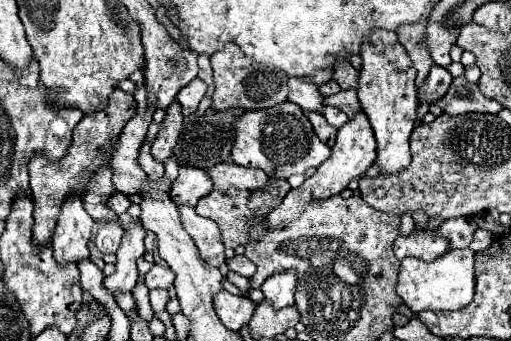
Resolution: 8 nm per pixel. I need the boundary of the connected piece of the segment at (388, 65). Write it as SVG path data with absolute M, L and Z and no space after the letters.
M373 29L361 45L361 71L359 71L359 101L363 111L367 113L371 127L377 137L377 161L379 173L393 175L407 169L411 161L409 153L409 135L415 127L417 119L417 87L415 87L415 75L411 59L407 57L405 49L397 43L397 37L393 31Z

